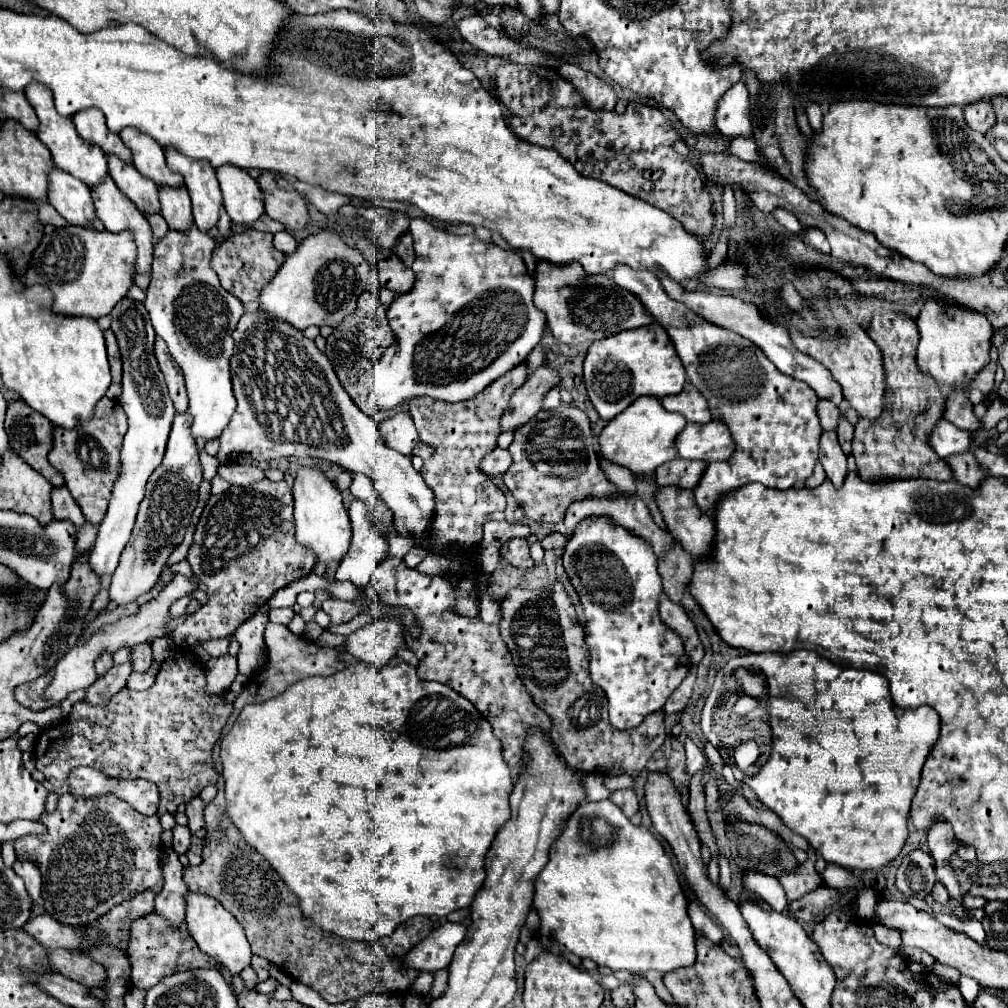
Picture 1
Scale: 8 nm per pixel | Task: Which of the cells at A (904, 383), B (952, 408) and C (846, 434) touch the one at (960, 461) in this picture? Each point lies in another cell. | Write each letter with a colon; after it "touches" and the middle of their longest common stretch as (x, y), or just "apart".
A: touches (950, 468)
B: apart
C: apart

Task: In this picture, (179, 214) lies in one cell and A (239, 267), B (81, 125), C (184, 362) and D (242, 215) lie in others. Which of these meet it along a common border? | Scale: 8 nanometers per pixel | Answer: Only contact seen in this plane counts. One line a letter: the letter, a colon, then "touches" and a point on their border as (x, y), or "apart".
A: apart
B: apart
C: touches (180, 231)
D: apart

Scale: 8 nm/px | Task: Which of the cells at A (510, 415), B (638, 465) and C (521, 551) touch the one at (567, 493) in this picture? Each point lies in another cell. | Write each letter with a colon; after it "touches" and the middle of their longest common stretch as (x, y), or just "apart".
A: touches (528, 421)
B: touches (597, 447)
C: apart

